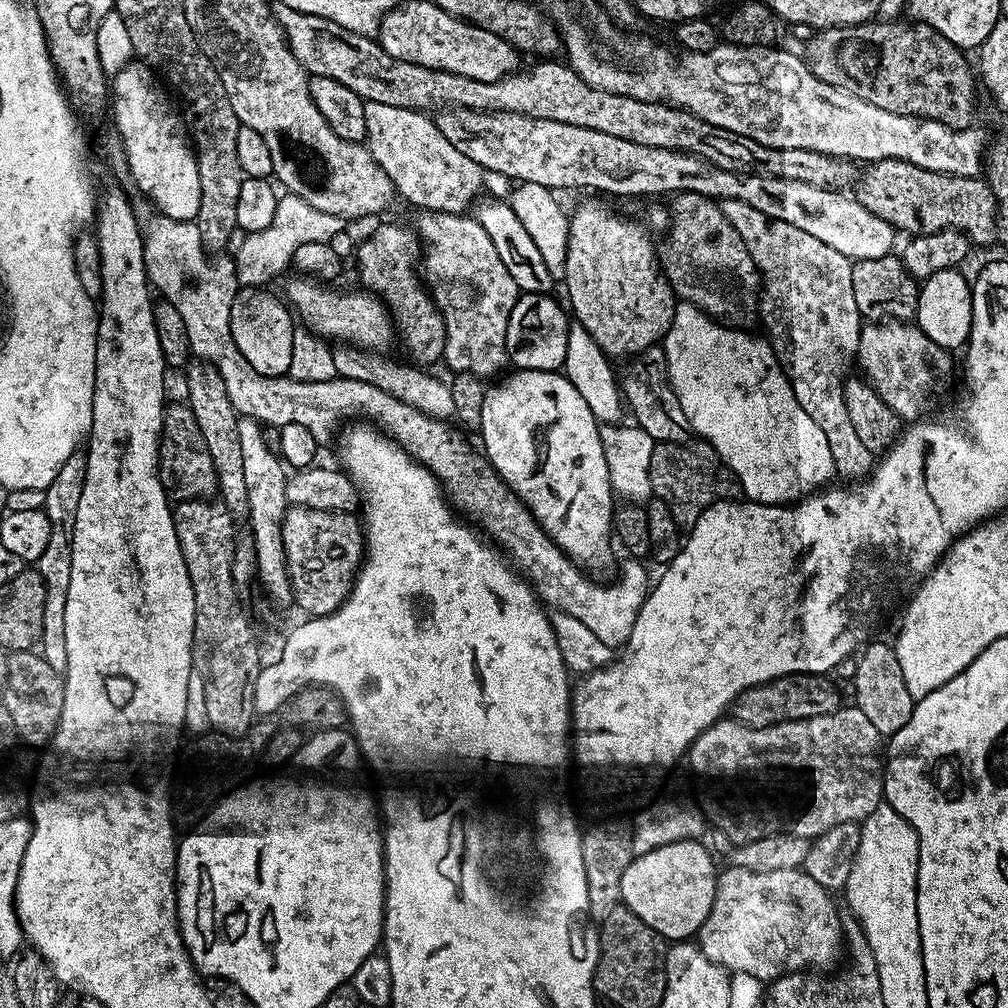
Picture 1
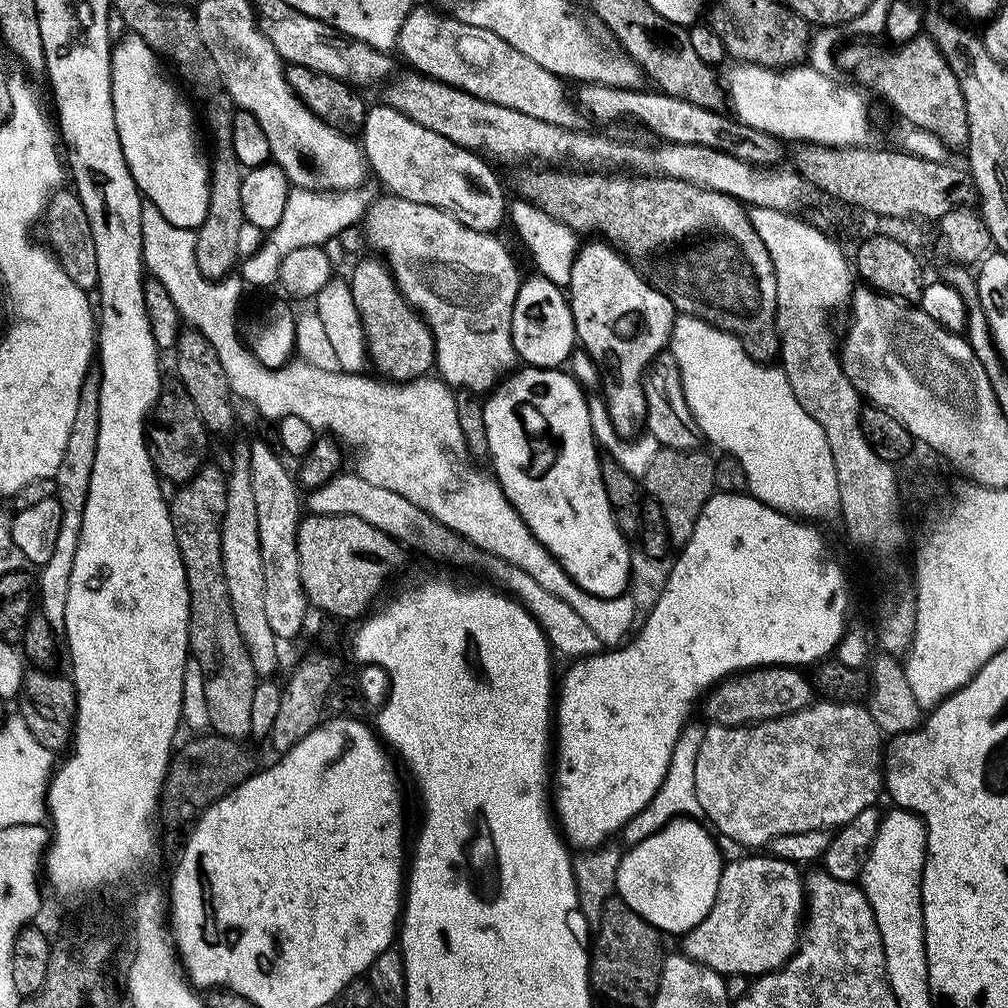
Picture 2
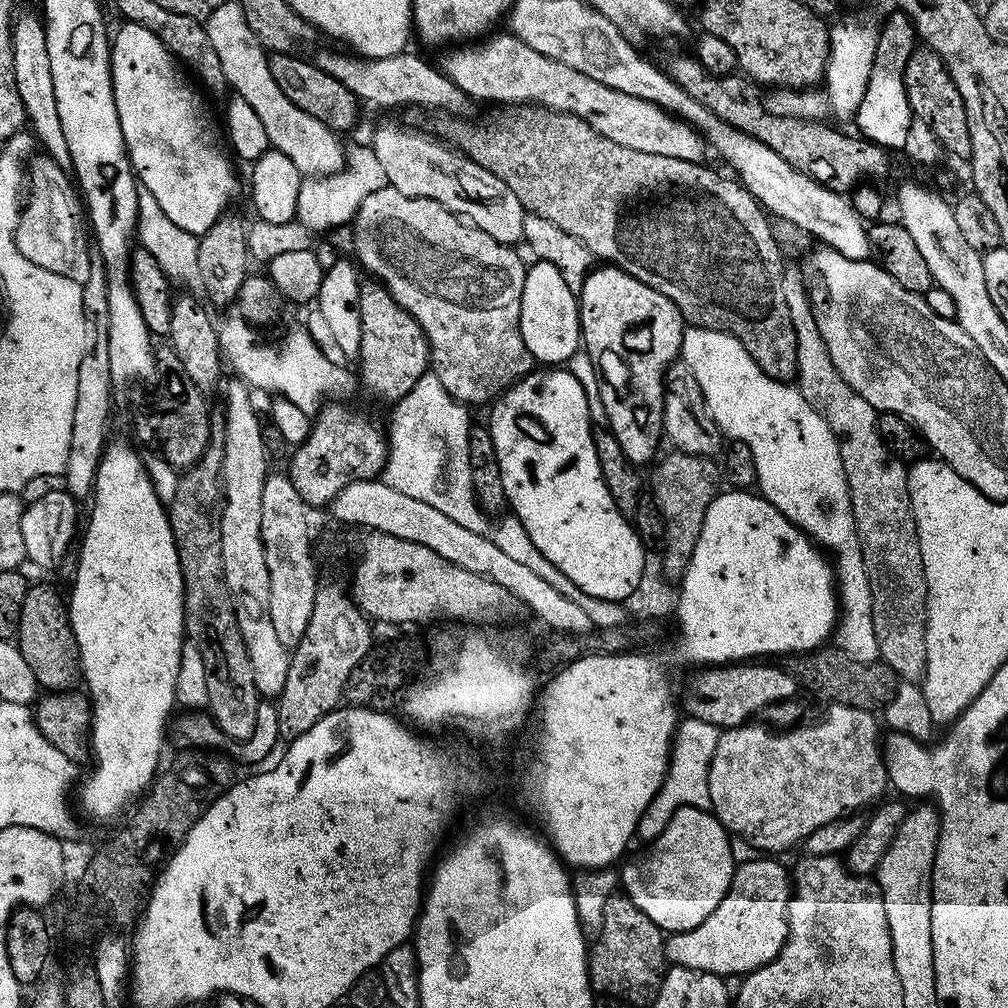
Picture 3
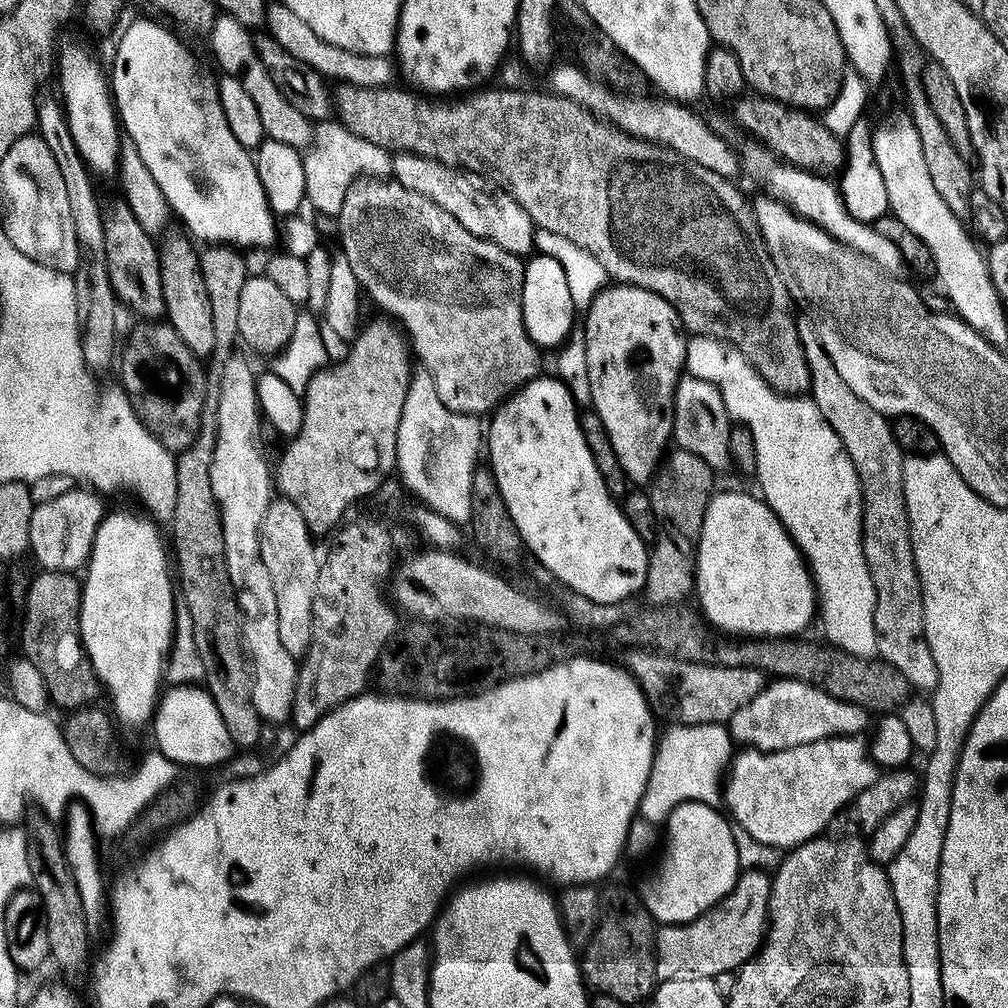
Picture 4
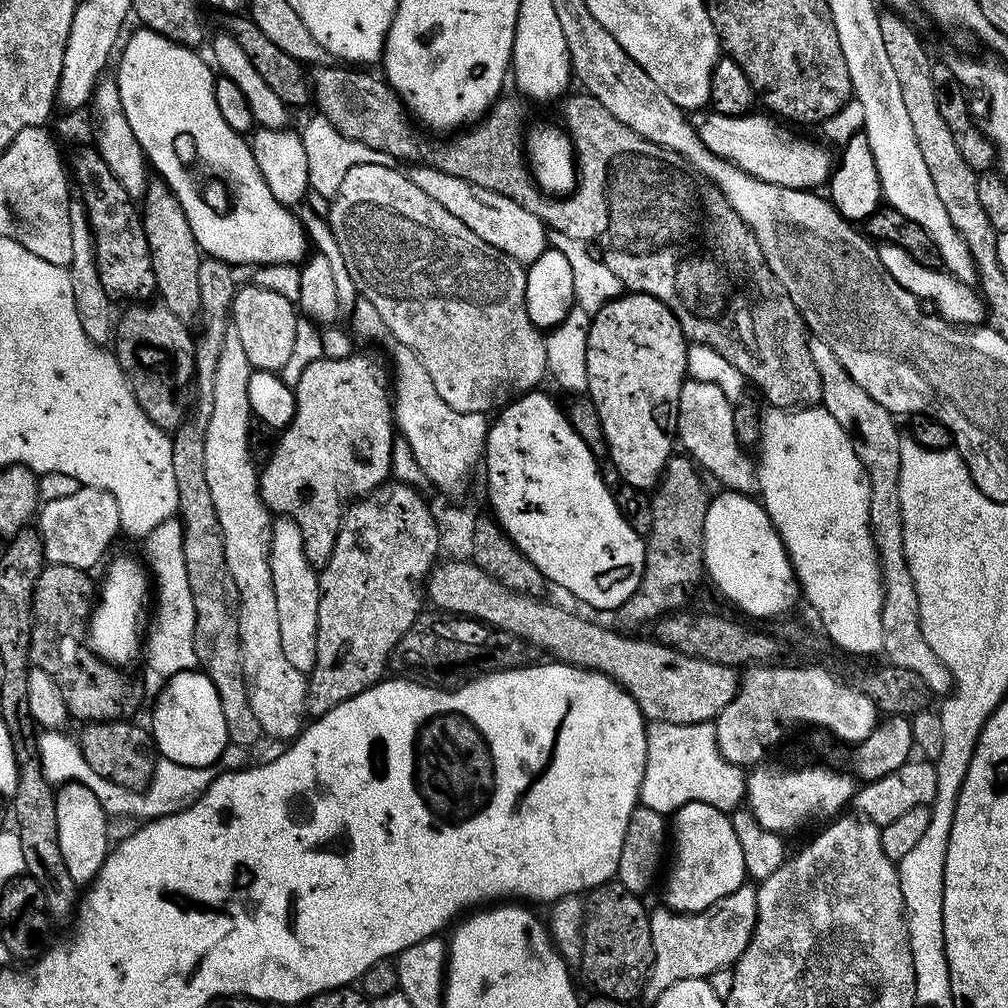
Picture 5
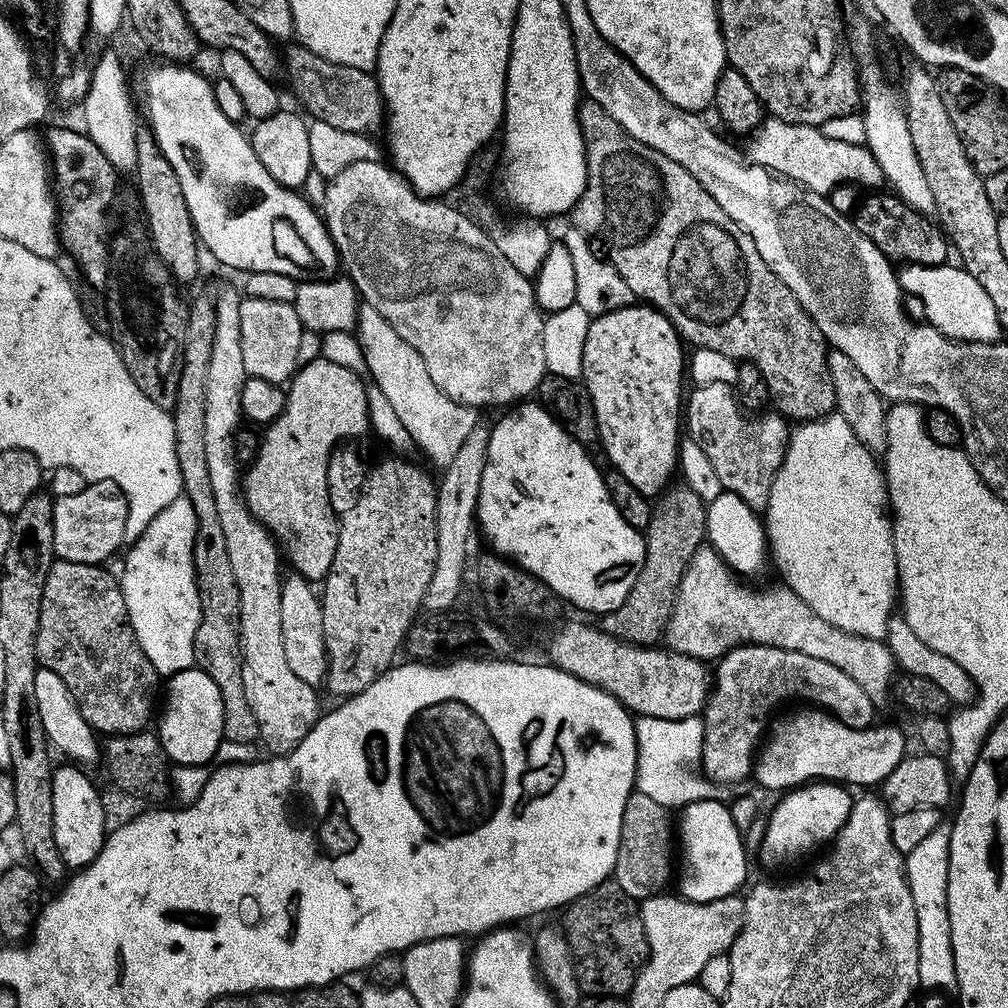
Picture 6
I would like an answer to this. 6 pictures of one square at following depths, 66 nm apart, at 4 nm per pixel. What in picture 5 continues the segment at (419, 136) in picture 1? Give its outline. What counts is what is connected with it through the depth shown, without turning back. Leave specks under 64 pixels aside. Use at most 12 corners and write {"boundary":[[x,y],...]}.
{"boundary":[[418,164],[423,193],[529,266],[549,229],[513,199]]}

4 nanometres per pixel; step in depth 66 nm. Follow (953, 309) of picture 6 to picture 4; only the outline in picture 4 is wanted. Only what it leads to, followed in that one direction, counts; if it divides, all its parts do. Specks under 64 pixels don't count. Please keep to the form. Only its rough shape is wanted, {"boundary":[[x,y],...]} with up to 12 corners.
{"boundary":[[753,140],[741,167],[796,215],[866,254],[904,274],[899,247],[854,219],[839,187],[777,160]]}

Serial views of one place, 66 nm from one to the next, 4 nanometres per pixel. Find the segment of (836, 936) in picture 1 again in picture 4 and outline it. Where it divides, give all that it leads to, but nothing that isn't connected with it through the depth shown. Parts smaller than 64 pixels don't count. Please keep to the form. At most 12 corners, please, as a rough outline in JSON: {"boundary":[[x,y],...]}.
{"boundary":[[752,868],[709,912],[656,933],[656,979],[715,978],[756,955],[772,876]]}

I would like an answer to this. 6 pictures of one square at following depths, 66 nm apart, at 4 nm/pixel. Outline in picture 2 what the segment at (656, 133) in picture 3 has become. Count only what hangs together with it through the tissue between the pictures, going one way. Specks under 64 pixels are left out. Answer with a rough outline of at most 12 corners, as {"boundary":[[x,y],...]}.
{"boundary":[[413,7],[409,69],[574,128],[563,79],[493,31]]}

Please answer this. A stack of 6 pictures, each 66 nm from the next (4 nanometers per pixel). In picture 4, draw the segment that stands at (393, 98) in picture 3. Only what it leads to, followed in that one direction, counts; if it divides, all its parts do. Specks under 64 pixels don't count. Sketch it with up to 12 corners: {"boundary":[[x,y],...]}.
{"boundary":[[269,3],[266,32],[329,82],[386,88],[391,55],[342,50],[290,6]]}

